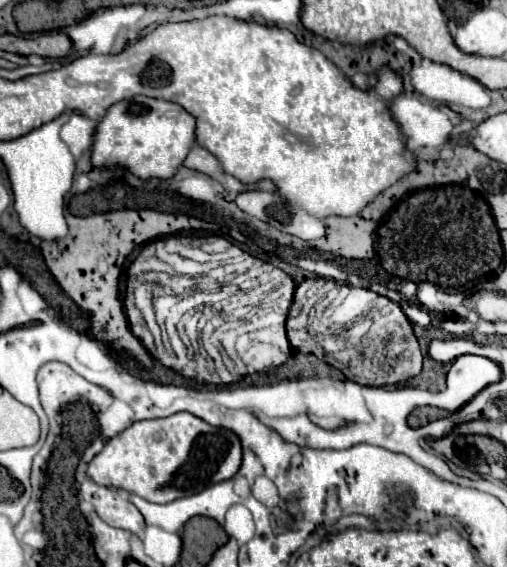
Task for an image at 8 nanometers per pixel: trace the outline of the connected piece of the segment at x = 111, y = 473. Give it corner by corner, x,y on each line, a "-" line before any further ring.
176,412
160,420
134,422
110,438
104,450
90,460
88,474
96,484
122,488
148,502
166,504
232,478
240,462
242,448
234,432
210,426
190,412

